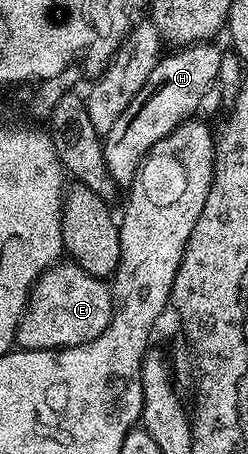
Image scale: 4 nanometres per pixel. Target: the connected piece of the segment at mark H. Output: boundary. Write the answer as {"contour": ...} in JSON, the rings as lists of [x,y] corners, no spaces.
{"contour":[[[210,41],[197,42],[194,46],[182,47],[172,51],[169,56],[160,57],[146,84],[104,137],[103,158],[118,185],[130,185],[149,148],[164,139],[180,123],[188,121],[202,104],[207,89],[210,91],[216,85],[224,51],[211,45]]]}

